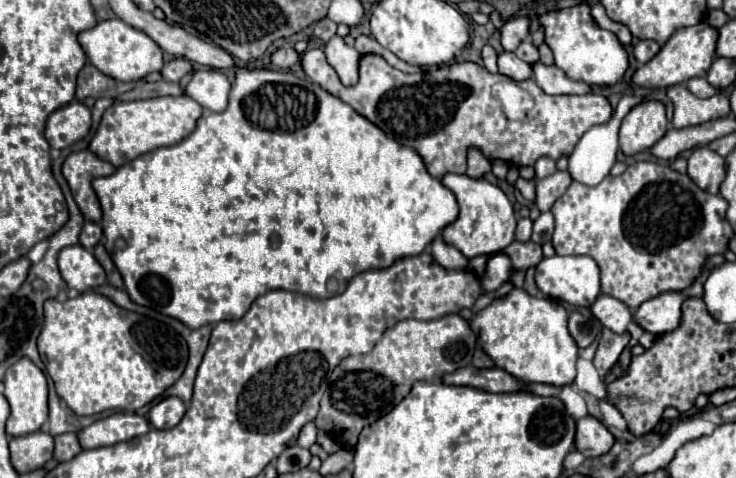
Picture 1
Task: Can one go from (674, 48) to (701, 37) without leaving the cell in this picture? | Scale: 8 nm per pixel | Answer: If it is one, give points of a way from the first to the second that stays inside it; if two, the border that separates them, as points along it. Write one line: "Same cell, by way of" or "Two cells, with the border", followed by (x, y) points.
Same cell, by way of (701, 47), (705, 38)

